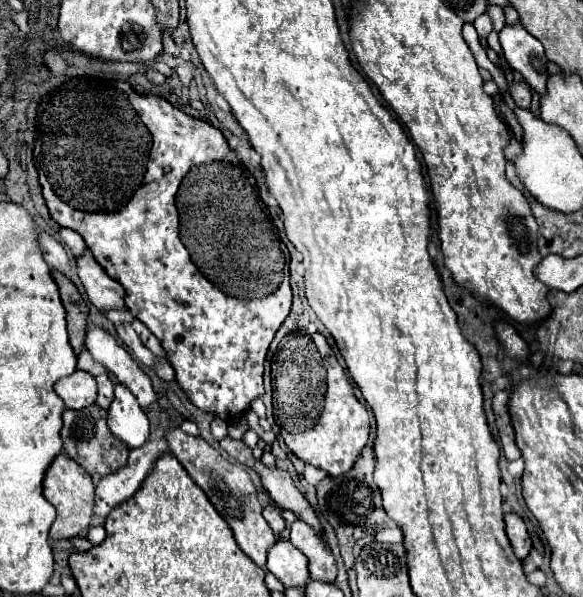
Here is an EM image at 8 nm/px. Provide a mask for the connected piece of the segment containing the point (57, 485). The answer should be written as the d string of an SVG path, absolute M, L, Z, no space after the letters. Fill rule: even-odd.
M60 453L48 467L44 477L44 497L56 507L56 513L58 513L56 521L50 527L50 539L68 539L88 527L92 519L92 505L94 505L92 477L84 467L80 467L66 453Z

